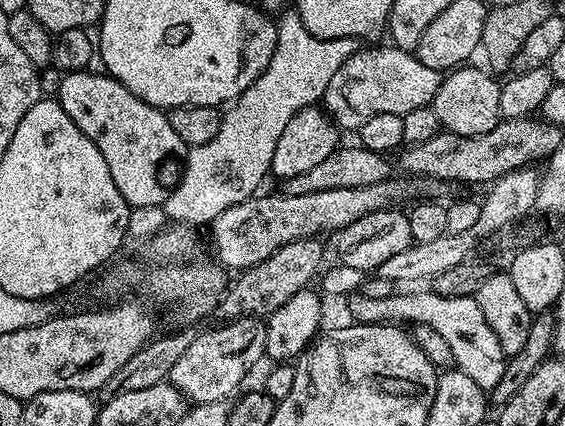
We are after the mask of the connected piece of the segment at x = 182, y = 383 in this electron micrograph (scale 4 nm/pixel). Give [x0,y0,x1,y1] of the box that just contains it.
[168,318,266,404]

